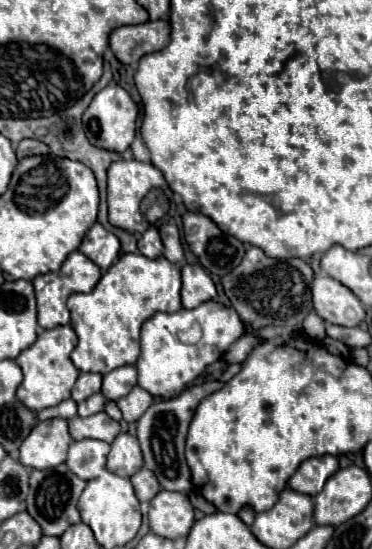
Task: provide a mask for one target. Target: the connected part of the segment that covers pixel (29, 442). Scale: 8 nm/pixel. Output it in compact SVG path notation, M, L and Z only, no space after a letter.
M51 418L45 422L39 422L31 434L23 440L19 448L19 462L27 468L53 468L61 462L65 462L65 454L69 444L73 442L69 434L67 420L63 418Z

